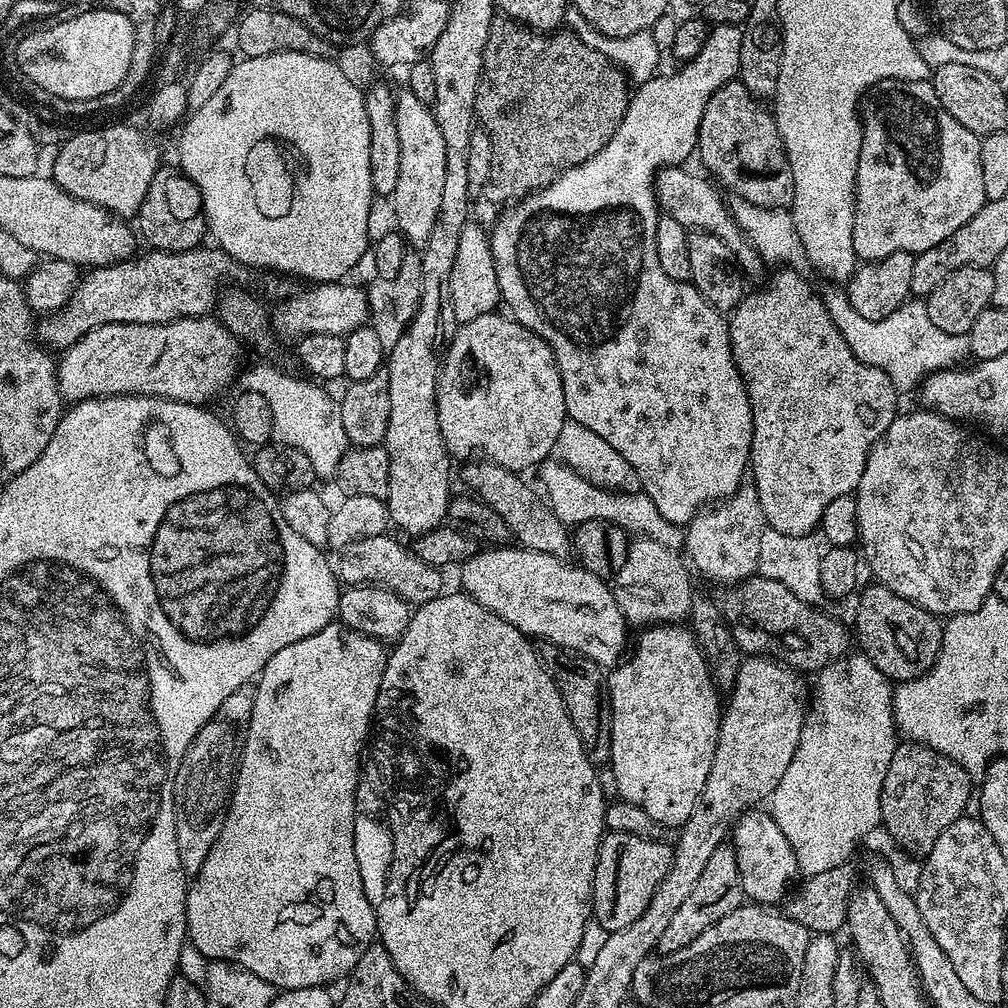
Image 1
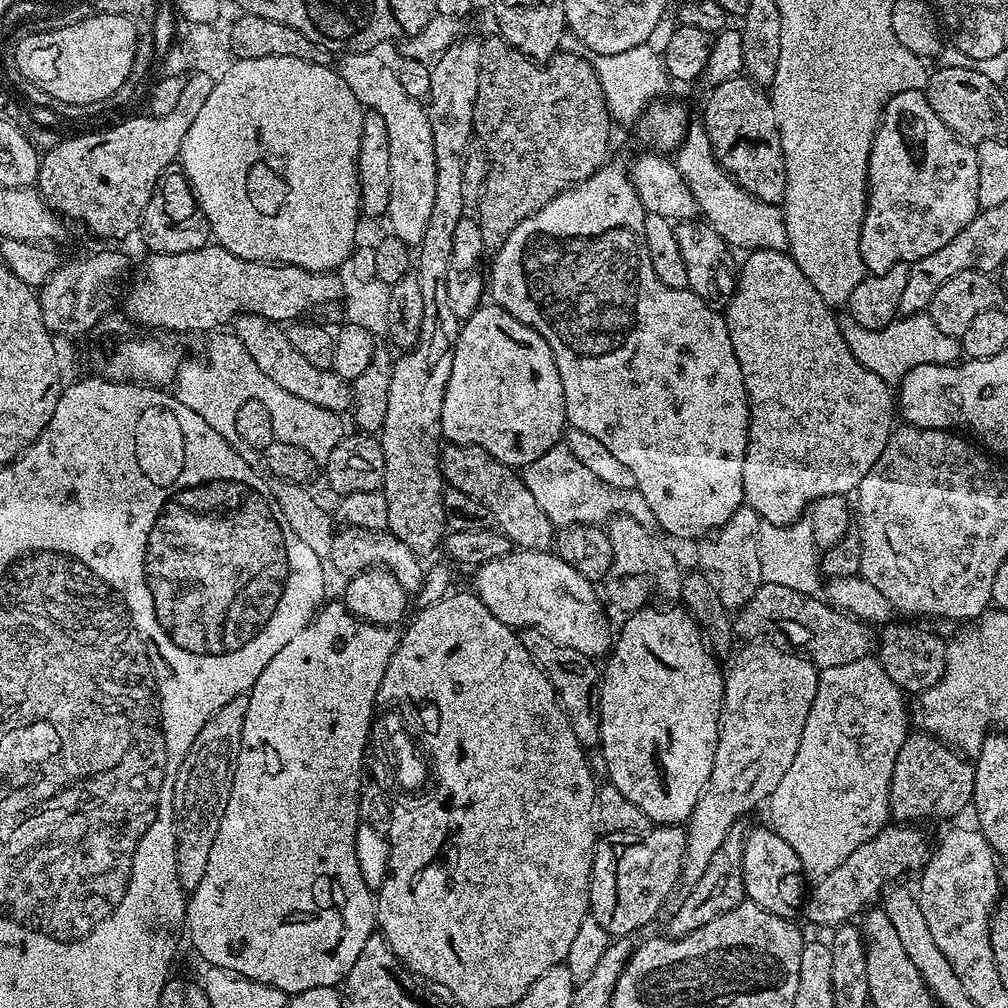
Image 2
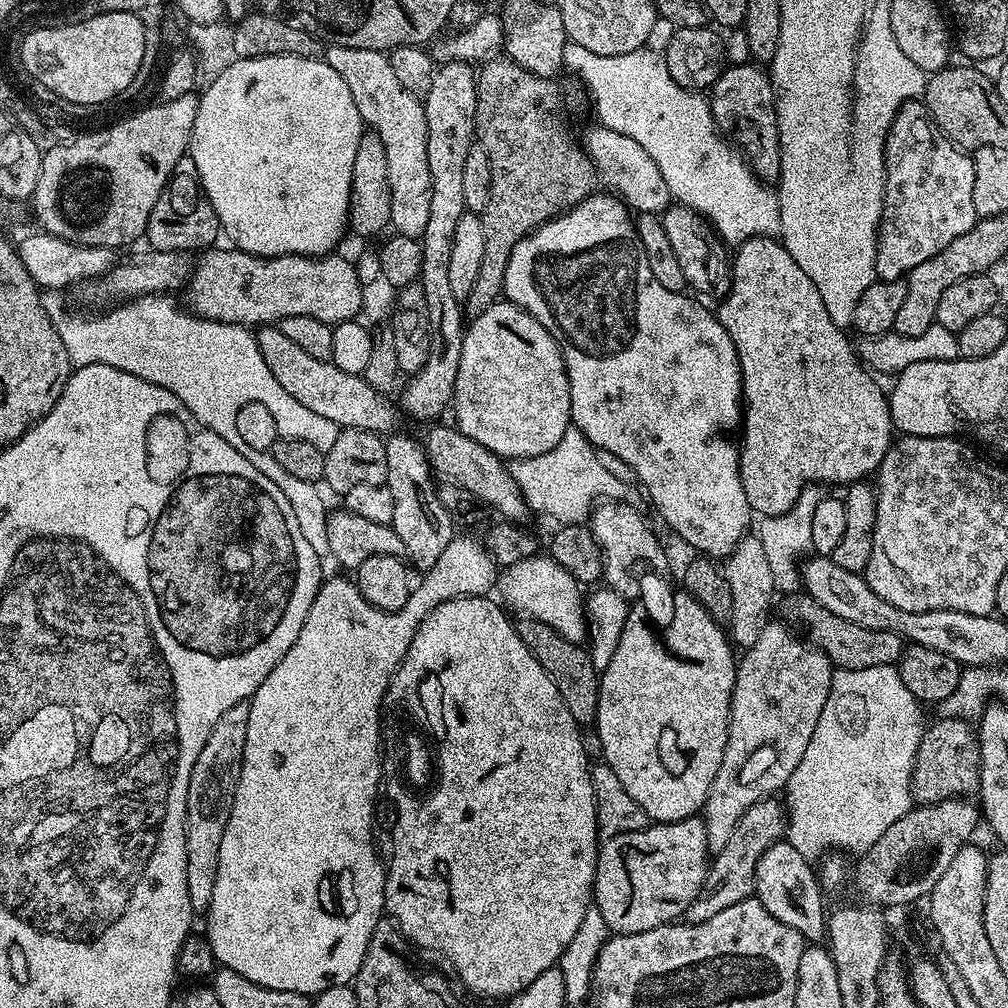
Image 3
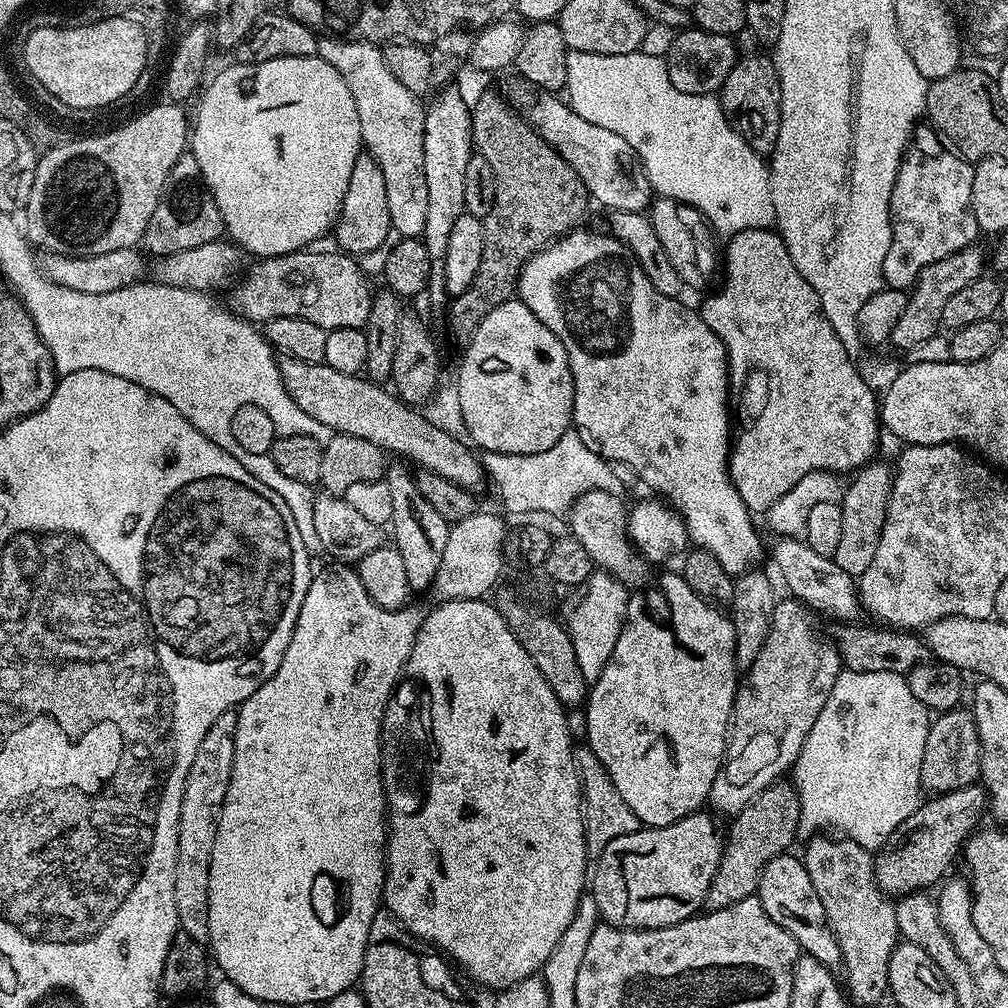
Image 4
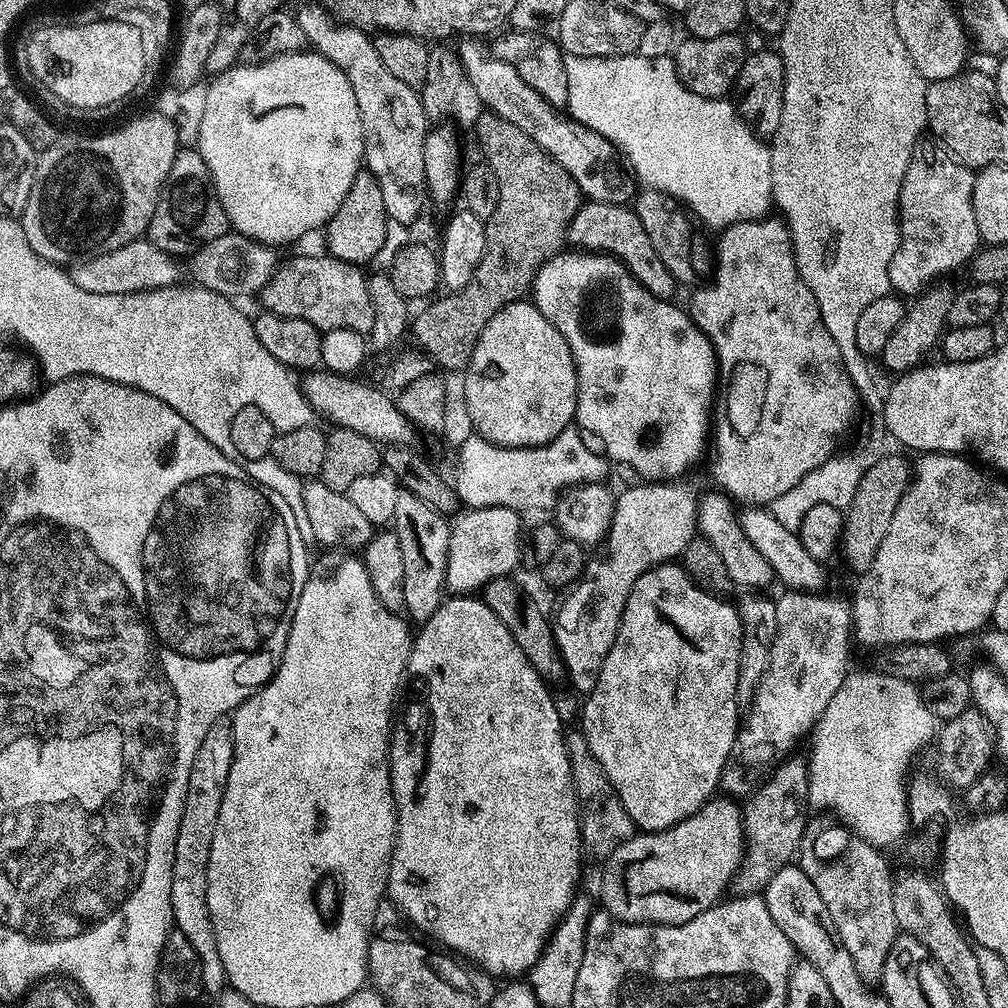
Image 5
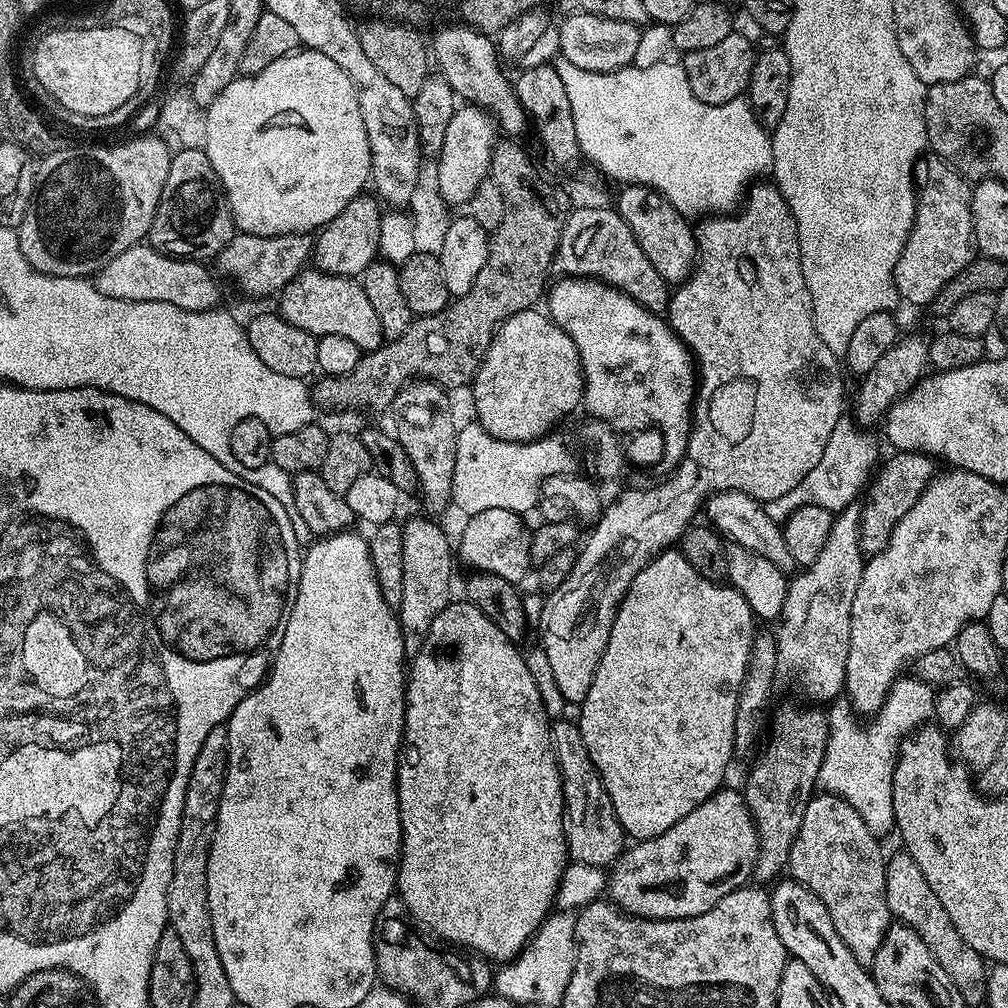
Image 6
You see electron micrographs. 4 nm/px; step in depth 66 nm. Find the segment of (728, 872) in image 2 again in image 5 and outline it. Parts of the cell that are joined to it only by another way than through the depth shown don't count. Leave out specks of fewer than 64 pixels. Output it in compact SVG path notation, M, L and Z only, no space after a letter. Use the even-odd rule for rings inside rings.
M790 758L781 759L747 793L743 801L744 856L736 871L732 873L730 881L732 896L754 896L763 893L777 869L789 863L797 855L800 836L804 833L806 823L804 799L808 787L808 769L803 759L788 759Z

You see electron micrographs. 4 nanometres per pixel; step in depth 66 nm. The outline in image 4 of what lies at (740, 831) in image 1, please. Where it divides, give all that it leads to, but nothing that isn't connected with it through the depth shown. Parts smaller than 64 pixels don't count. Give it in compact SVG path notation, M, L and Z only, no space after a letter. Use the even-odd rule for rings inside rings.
M781 854L775 856L760 875L758 895L766 914L782 926L796 940L797 949L810 958L818 958L822 966L835 969L841 963L840 947L832 936L831 930L820 921L823 914L822 902L818 898L818 890L814 890L814 882L810 882L810 874L806 870L803 859L799 855Z

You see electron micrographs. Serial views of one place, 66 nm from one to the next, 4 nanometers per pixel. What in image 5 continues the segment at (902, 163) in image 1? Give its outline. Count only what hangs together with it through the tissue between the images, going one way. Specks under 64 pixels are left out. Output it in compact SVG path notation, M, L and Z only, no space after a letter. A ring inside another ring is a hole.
M921 143L912 151L912 161L900 187L900 241L894 258L890 258L888 278L892 292L901 297L915 297L943 272L963 269L982 244L972 205L973 169L949 156L939 143L931 143Z

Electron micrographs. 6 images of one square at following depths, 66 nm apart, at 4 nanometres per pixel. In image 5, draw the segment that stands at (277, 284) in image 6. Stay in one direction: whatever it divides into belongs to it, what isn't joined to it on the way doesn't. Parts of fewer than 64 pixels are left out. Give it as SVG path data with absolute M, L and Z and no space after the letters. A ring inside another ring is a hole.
M227 231L214 242L203 244L195 252L191 253L192 260L186 264L186 272L192 275L193 285L214 290L214 294L222 294L229 298L236 296L255 297L266 285L272 281L282 256L279 256L277 249L271 244L259 244L256 240L248 240L239 232Z

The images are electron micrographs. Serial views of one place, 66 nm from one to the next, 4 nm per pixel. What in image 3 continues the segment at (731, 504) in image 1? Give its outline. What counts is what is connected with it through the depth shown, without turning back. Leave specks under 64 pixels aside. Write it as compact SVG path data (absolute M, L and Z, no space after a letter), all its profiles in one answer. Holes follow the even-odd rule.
M745 534L733 546L732 551L723 561L722 571L730 586L732 603L730 640L737 649L743 650L758 642L758 634L762 634L765 624L770 620L768 610L772 606L772 595L778 592L774 574L770 572L770 565L766 562L766 555L763 553L762 542L756 534Z

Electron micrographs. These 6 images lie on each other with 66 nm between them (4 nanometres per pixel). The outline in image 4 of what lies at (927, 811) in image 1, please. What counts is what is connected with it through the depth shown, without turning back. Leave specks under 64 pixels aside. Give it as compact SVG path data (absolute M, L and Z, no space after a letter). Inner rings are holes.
M957 706L950 712L939 713L928 725L926 746L924 747L922 762L920 763L920 783L927 791L929 788L929 793L943 794L945 792L953 792L959 788L965 788L967 784L979 781L980 739L978 738L978 730L971 711L964 709L963 712L962 709L963 707Z

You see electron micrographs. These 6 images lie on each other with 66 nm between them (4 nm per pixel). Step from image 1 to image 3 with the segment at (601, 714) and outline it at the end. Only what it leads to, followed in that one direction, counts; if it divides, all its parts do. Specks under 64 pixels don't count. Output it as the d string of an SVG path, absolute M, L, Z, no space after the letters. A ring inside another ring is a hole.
M521 619L516 624L516 633L520 635L522 642L526 642L530 654L538 658L542 670L550 674L550 682L558 686L558 694L562 694L562 702L566 702L566 710L570 710L577 725L591 725L596 718L600 681L587 651L580 644L572 644L566 638L562 638L562 634L546 626L546 622Z

